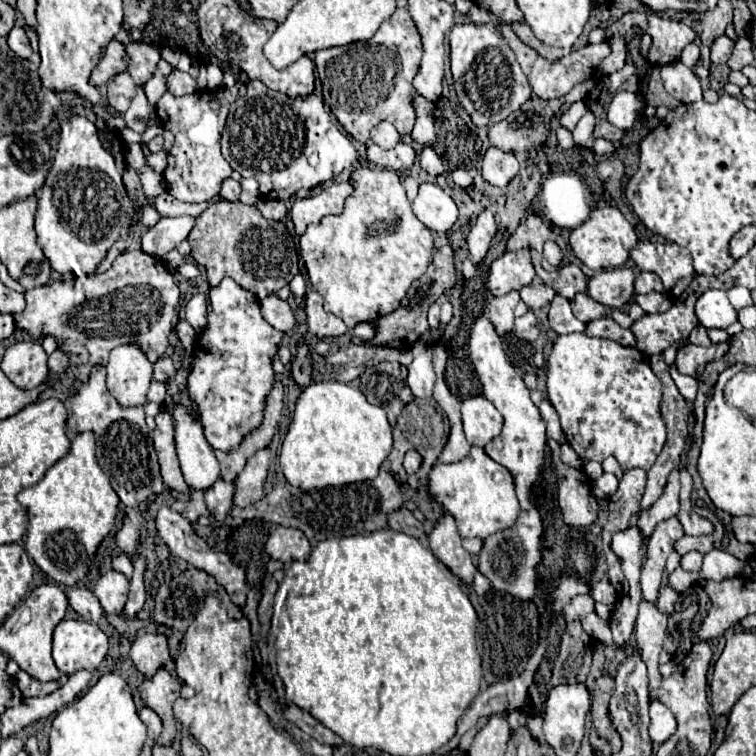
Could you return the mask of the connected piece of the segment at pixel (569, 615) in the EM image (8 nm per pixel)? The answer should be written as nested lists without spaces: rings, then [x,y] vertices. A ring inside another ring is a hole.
[[[587,594],[587,596],[575,596],[569,604],[563,606],[563,616],[567,622],[573,622],[573,620],[581,620],[585,618],[589,612],[593,612],[593,598]]]

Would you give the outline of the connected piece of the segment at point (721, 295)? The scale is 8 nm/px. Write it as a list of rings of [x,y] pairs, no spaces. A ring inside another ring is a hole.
[[[707,290],[695,304],[695,314],[705,328],[727,328],[737,320],[725,290]]]

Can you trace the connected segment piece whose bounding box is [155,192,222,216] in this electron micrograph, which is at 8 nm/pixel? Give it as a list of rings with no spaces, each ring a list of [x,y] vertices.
[[[163,192],[159,198],[155,198],[155,208],[157,208],[157,212],[159,212],[161,216],[183,216],[183,214],[199,216],[209,204],[220,200],[222,200],[222,197],[216,195],[208,202],[201,202],[201,204],[187,204],[187,202],[181,202],[181,200],[173,198],[171,194]]]

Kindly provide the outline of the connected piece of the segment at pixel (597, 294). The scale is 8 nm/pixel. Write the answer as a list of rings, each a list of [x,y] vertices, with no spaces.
[[[631,268],[603,270],[589,278],[587,294],[609,308],[623,308],[633,296],[635,272]]]

